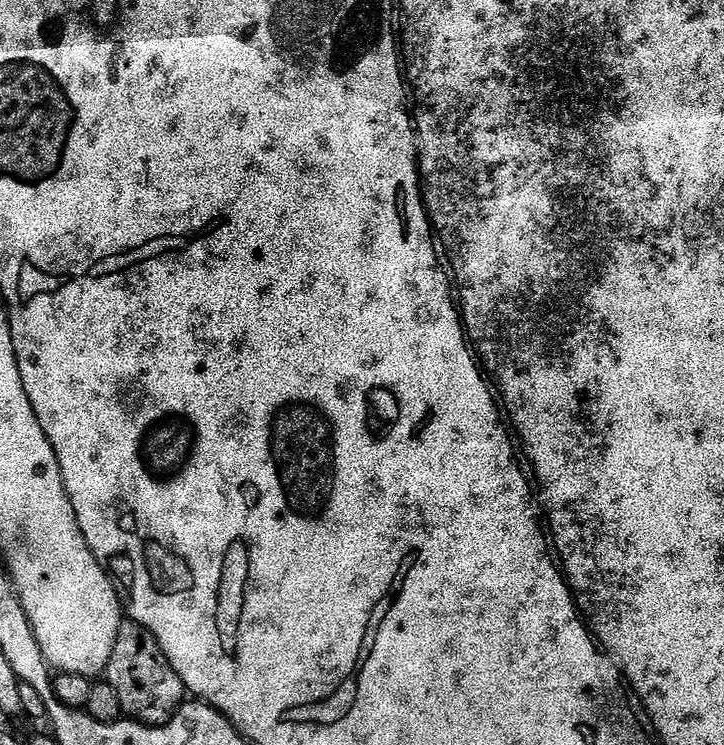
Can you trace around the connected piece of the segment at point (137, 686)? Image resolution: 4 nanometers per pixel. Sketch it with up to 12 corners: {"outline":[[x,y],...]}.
{"outline":[[121,623],[106,669],[123,715],[149,728],[186,700],[156,639]]}

